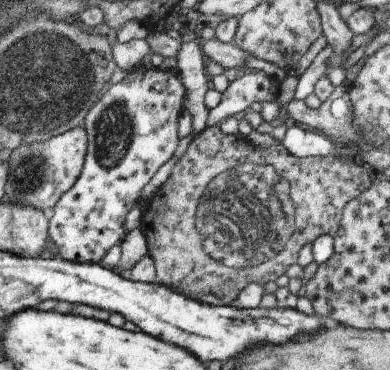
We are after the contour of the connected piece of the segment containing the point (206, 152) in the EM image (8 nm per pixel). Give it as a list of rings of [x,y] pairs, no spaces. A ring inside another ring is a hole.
[[[208,126],[208,128],[204,128],[200,134],[196,134],[190,140],[186,152],[174,164],[174,170],[172,170],[170,178],[154,192],[152,198],[146,200],[142,222],[140,222],[140,230],[142,230],[142,234],[144,234],[146,242],[148,242],[148,256],[154,260],[158,284],[162,284],[166,288],[168,286],[176,286],[176,288],[180,288],[186,294],[194,294],[194,300],[200,300],[202,294],[214,294],[220,300],[222,306],[228,306],[238,296],[238,292],[242,292],[248,284],[266,284],[268,280],[276,282],[282,274],[286,274],[288,266],[296,264],[298,250],[304,244],[312,244],[318,236],[332,236],[334,238],[334,234],[340,228],[342,210],[346,208],[346,204],[350,204],[350,200],[360,196],[370,186],[372,184],[368,180],[368,174],[366,174],[366,170],[362,168],[362,164],[358,160],[350,162],[344,156],[296,158],[282,144],[274,144],[274,146],[270,146],[266,150],[258,150],[248,140],[244,140],[240,134],[228,136],[228,134],[222,134],[218,126]]]

